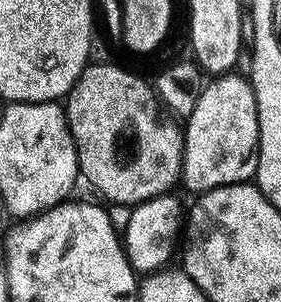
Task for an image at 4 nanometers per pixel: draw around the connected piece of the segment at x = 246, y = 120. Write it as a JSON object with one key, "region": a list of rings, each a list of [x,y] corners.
{"region":[[[226,73],[210,78],[199,93],[199,101],[191,113],[191,117],[184,120],[183,134],[185,148],[181,162],[180,182],[192,193],[210,191],[223,185],[232,183],[248,183],[257,173],[257,142],[259,141],[259,113],[253,92],[253,84],[238,73]]]}

